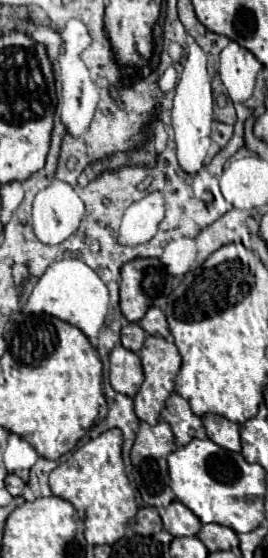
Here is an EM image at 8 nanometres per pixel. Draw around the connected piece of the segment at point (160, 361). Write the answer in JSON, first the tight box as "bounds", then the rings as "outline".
{"bounds":[134,336,182,426],"outline":[[[148,336],[144,342],[144,348],[140,350],[140,360],[142,360],[142,368],[144,368],[144,382],[138,390],[138,394],[134,396],[134,410],[140,420],[154,426],[160,418],[166,398],[174,392],[174,380],[180,372],[182,358],[180,358],[178,348],[172,342],[160,338],[160,336]]]}

